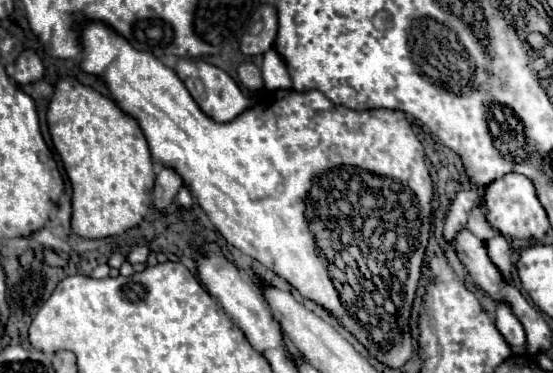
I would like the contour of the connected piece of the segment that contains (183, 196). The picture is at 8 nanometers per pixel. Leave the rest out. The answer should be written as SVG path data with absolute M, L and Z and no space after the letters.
M181 188L181 190L177 192L175 200L177 200L177 204L179 204L181 210L193 210L193 206L195 206L195 202L193 202L193 198L191 198L191 194L189 194L187 188Z

